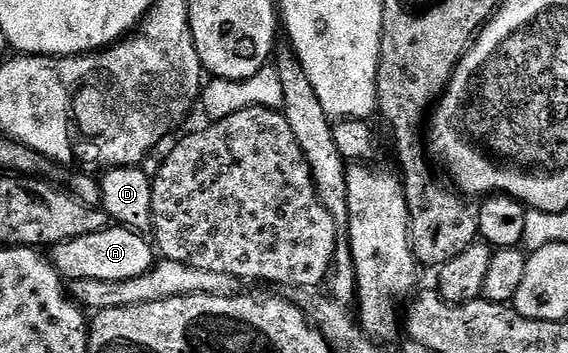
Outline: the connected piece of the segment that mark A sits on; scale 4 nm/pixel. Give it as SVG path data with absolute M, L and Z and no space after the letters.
M107 227L92 235L80 235L53 246L52 260L58 274L67 282L84 279L123 281L144 275L156 264L156 249L141 232L125 227Z

